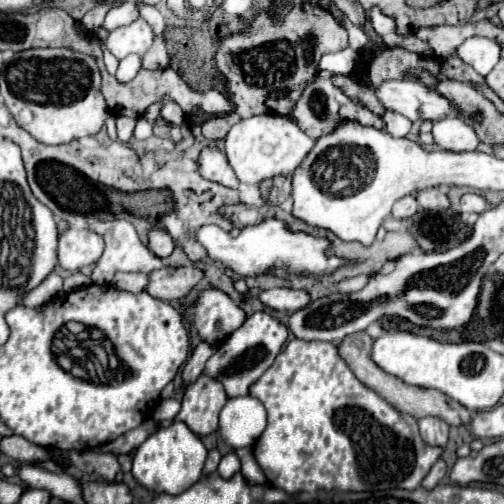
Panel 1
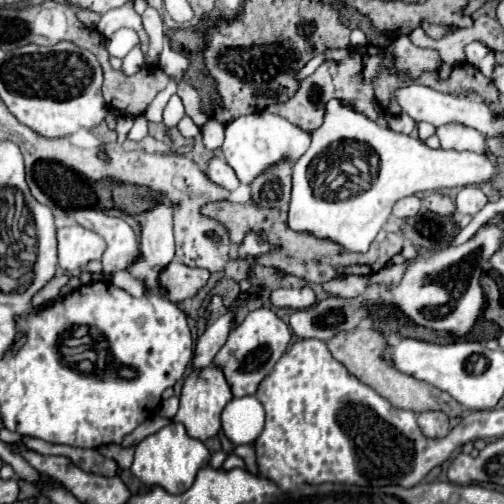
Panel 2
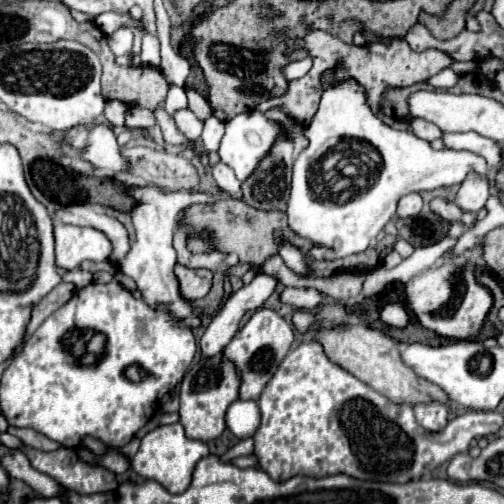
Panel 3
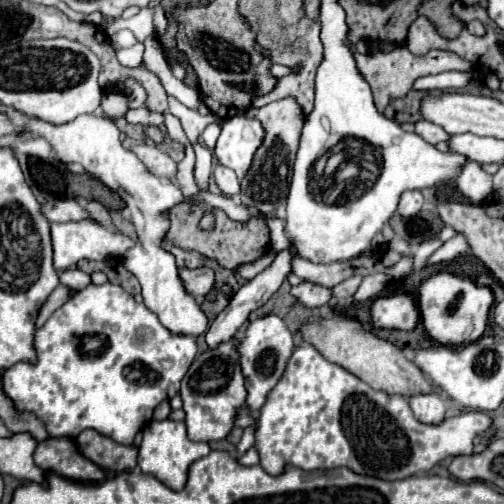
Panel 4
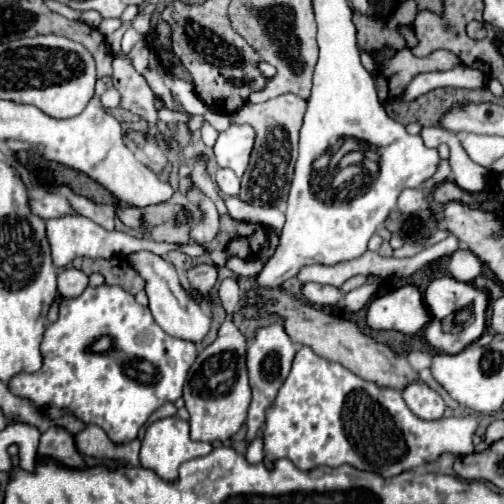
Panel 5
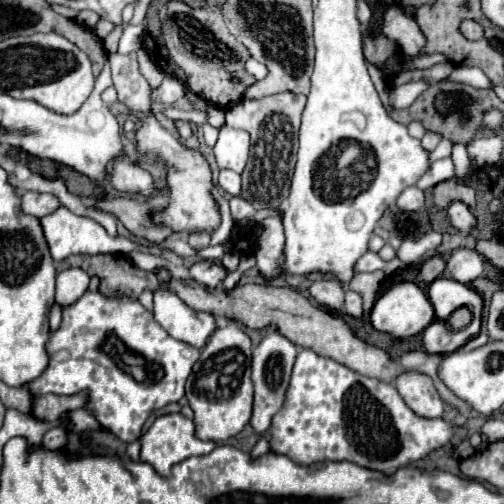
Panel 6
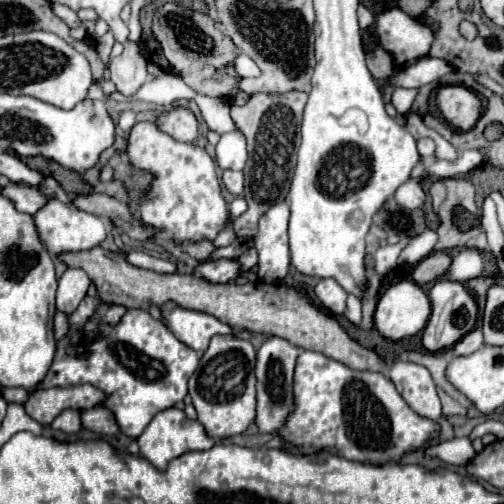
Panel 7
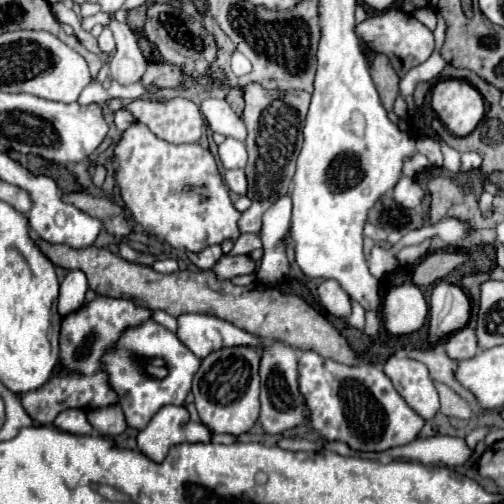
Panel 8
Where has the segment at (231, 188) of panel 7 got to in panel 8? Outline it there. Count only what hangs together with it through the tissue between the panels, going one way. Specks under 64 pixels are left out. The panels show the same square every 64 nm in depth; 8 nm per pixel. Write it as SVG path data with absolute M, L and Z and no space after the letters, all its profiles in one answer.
M228 170L226 176L224 176L224 180L226 180L226 184L228 184L228 188L230 188L232 192L236 192L236 194L246 194L248 184L246 184L246 174L244 174L244 170Z

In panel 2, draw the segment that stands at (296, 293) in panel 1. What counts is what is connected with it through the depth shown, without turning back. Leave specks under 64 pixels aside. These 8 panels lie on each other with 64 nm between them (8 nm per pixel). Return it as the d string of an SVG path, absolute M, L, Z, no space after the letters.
M310 286L304 288L278 288L270 296L274 306L284 306L290 310L302 310L316 304L316 294Z

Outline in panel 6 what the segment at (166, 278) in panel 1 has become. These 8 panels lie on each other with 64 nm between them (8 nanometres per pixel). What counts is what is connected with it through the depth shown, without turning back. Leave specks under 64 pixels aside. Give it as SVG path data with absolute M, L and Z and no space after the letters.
M202 260L190 268L190 278L194 278L196 282L208 288L216 288L218 284L224 282L226 276L228 276L228 270L224 264L214 264L208 260Z

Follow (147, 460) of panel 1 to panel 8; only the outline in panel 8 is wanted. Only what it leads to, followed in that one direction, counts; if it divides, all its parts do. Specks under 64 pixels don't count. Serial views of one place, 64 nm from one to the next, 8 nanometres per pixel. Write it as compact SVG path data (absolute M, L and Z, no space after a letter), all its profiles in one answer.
M184 406L160 408L138 432L138 450L154 462L164 460L170 446L180 442L210 442L208 428L192 422Z

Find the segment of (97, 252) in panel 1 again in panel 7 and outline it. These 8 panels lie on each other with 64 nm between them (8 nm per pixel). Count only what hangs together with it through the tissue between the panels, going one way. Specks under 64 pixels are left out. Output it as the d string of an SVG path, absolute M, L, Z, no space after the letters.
M46 194L46 204L36 214L32 214L32 218L34 218L40 240L48 246L52 256L60 254L60 252L90 250L106 238L106 226L104 226L102 218L92 216L92 214L82 212L82 210L76 210L76 208L60 202L56 196L50 196L50 194Z

